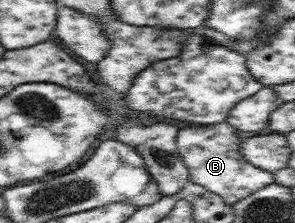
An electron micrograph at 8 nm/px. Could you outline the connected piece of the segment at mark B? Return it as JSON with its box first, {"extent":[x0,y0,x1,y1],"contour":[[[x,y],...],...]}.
{"extent":[176,121,273,207],"contour":[[[223,121],[214,125],[193,125],[190,124],[185,128],[178,129],[178,135],[176,136],[176,145],[183,159],[183,162],[187,165],[189,171],[189,179],[194,184],[203,186],[203,188],[221,196],[227,205],[233,207],[239,200],[243,200],[247,196],[265,188],[265,186],[273,183],[272,172],[257,168],[253,164],[248,163],[244,159],[240,146],[242,143],[241,137],[237,135],[236,128],[229,124],[227,121]]]}

